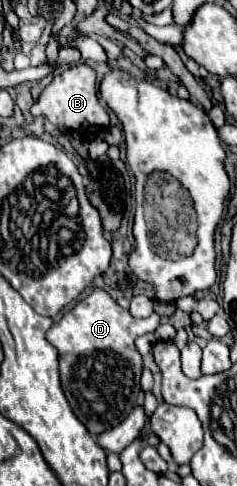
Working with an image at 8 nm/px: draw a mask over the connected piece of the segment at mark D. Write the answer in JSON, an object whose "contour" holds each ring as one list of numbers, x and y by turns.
{"contour":[[94,289,86,299,46,331,46,339,58,349,60,383,76,417,88,427,90,435,98,435,118,425,126,413,136,407,140,395,142,355,134,341,144,333,154,333,160,317,152,313,146,319,132,317,104,289]]}

